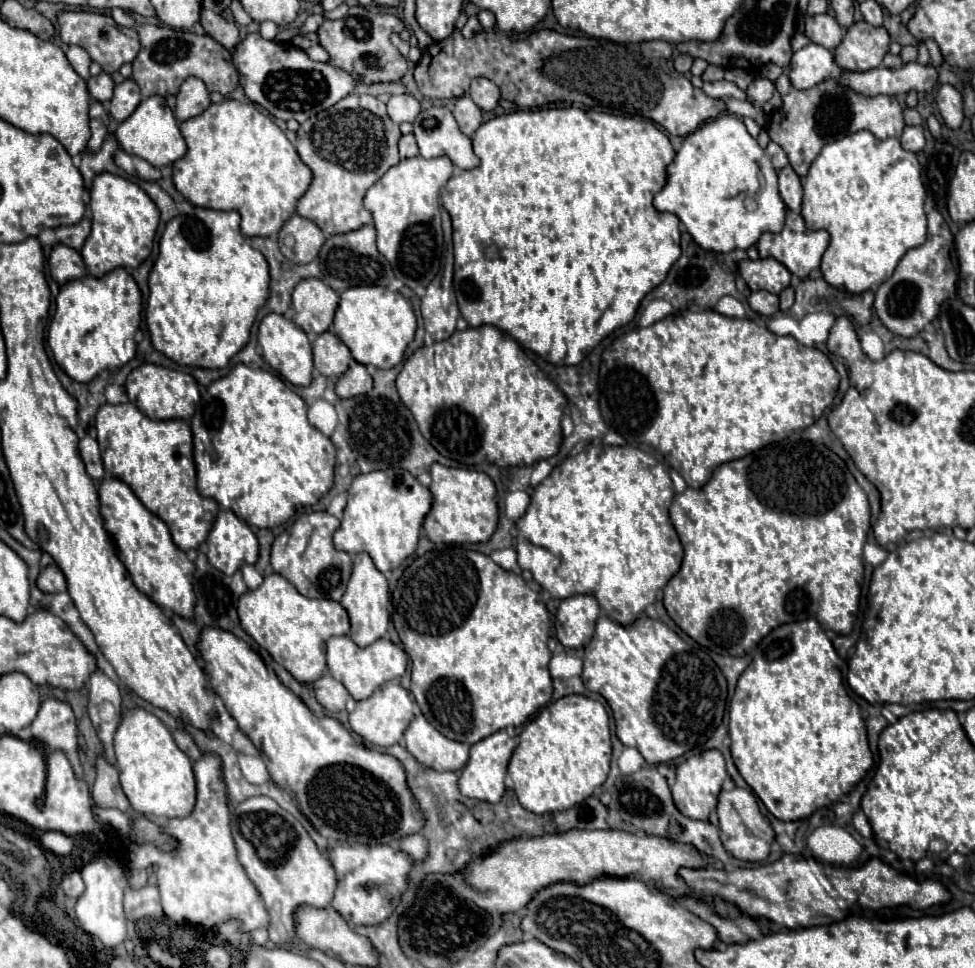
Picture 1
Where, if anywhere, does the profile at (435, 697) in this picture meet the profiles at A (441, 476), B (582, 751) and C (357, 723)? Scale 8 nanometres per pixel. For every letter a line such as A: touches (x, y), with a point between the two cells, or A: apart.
A: touches (454, 543)
B: touches (536, 712)
C: touches (412, 697)

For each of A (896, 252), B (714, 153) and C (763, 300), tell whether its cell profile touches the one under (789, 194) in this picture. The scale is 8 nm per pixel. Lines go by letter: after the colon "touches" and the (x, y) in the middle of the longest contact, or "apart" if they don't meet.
A: touches (802, 196)
B: touches (779, 193)
C: apart

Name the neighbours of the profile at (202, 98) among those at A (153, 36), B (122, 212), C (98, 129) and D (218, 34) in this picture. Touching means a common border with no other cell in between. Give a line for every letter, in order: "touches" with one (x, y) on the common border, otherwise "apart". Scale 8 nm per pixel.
A: touches (197, 78)
B: apart
C: apart
D: apart

